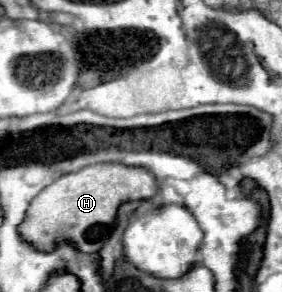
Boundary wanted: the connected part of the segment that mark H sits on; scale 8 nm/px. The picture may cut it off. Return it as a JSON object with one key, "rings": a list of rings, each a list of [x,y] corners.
{"rings":[[[109,162],[91,164],[77,172],[63,174],[43,188],[29,204],[27,216],[19,224],[19,236],[41,252],[53,252],[59,244],[73,244],[73,248],[83,254],[97,254],[113,230],[117,206],[125,200],[153,198],[155,192],[157,180],[145,168]]]}

